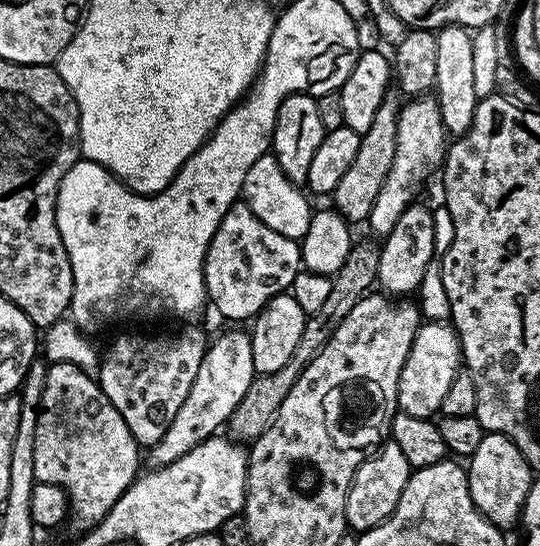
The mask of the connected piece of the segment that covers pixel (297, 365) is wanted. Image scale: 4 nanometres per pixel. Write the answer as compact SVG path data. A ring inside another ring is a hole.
M357 241L353 245L350 256L346 256L346 264L342 264L342 268L338 268L338 272L331 275L330 293L328 293L326 301L319 306L318 312L305 317L302 340L298 340L298 348L294 348L294 356L290 356L290 360L286 360L286 364L282 364L282 368L278 368L278 372L257 374L252 379L250 388L246 388L246 396L242 396L238 408L234 408L234 412L226 423L227 433L233 439L248 444L260 438L262 432L268 430L269 424L276 419L278 408L282 408L282 400L286 400L290 388L294 388L294 384L306 368L306 364L310 364L310 360L314 360L314 356L318 356L318 352L326 344L326 340L330 340L330 336L334 336L338 324L342 324L342 320L346 320L346 316L354 309L354 304L358 304L358 300L362 300L365 294L377 285L380 246L375 241L372 242Z

